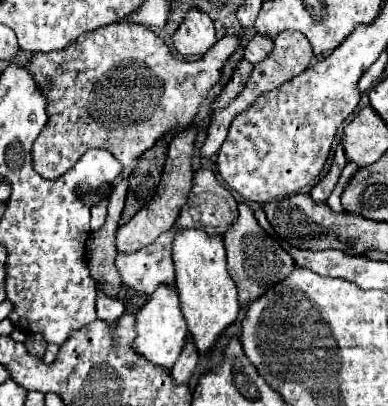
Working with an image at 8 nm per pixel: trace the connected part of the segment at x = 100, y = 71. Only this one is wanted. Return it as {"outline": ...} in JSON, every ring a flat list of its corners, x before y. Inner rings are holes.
{"outline":[[119,21,119,23,105,25,105,27,97,29,97,31,91,31,89,35,77,39,77,43,73,43,73,45,71,45,69,49,65,49,65,51,33,53,31,61,29,61,25,67,27,67,29,73,33,75,37,87,41,87,43,95,47,97,47,117,49,117,45,129,39,133,39,137,37,137,35,143,33,143,33,169,35,169,41,177,45,177,45,179,59,179,63,173,67,173,67,171,79,161,79,157,81,157,87,149,107,149,123,167,129,167,137,157,141,157,147,149,151,149,165,133,169,133,169,131,179,131,179,129,191,125,191,121,193,121,193,117,195,117,195,113,197,113,197,109,199,109,199,103,203,101,203,97,207,95,207,91,219,81,219,77,221,77,221,67,225,65,227,57,237,49,237,45,239,45,239,37,229,35,229,37,219,39,219,41,213,45,213,49,209,49,209,53,205,53,205,57,201,57,201,59,197,59,197,61,181,61,181,59,175,59,175,57,171,55,167,43,165,43,163,39,159,39,151,29,147,29,147,27,143,27,143,25,131,25,131,23,127,23,127,21]]}

